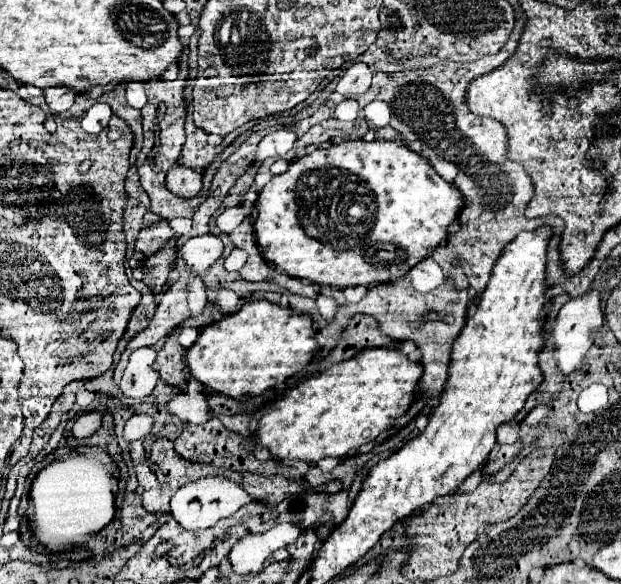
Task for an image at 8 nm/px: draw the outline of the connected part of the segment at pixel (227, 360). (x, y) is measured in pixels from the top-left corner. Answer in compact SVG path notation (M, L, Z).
M253 300L243 304L235 314L229 314L219 322L201 328L197 342L187 350L185 362L191 376L199 380L203 386L229 398L239 398L245 394L257 396L267 388L273 388L277 382L283 382L289 376L301 372L305 364L313 358L315 350L317 350L315 326L307 314L293 314L291 310L285 310L279 304L267 300Z

